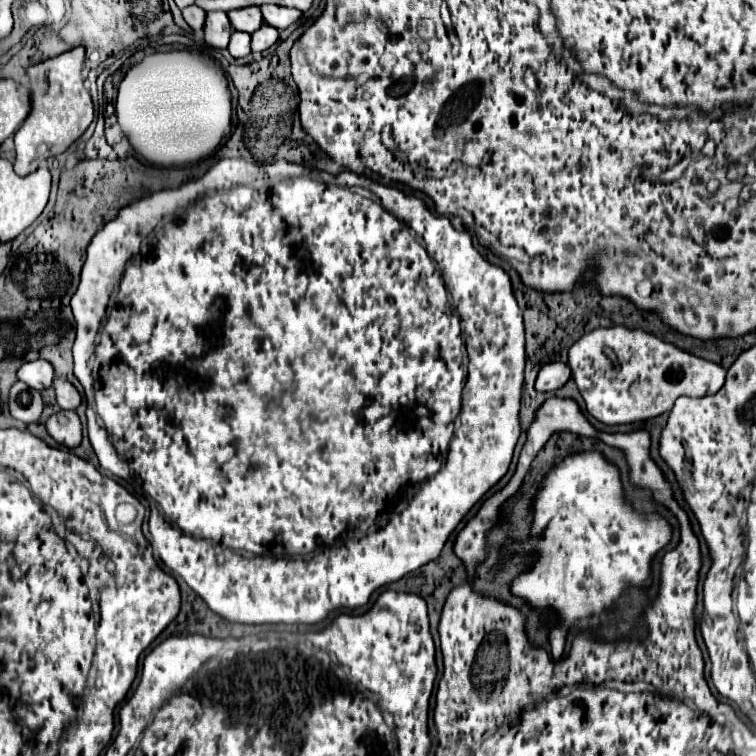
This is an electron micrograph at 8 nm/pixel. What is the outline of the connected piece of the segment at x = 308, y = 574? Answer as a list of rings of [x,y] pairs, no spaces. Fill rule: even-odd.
[[[235,157],[221,159],[202,177],[194,180],[182,184],[176,190],[154,192],[142,200],[132,202],[130,206],[124,206],[114,220],[110,220],[102,230],[96,232],[96,236],[92,238],[92,242],[86,250],[80,286],[78,286],[76,294],[72,296],[70,306],[74,312],[74,320],[76,320],[76,340],[72,347],[73,372],[83,386],[87,400],[88,437],[92,448],[94,448],[94,454],[98,456],[102,470],[110,472],[116,478],[126,478],[128,470],[130,470],[130,476],[136,478],[140,482],[142,490],[162,508],[166,520],[159,514],[156,507],[150,508],[148,519],[150,534],[154,536],[158,556],[174,574],[178,574],[208,604],[208,608],[212,612],[216,612],[218,616],[222,616],[230,622],[242,622],[242,624],[318,624],[318,622],[326,620],[328,614],[334,610],[340,610],[340,608],[354,610],[354,608],[366,606],[370,596],[380,586],[396,582],[396,580],[404,578],[406,574],[418,570],[420,566],[436,560],[440,556],[444,544],[448,542],[450,534],[464,520],[464,516],[470,512],[470,508],[508,472],[514,446],[522,434],[520,416],[518,416],[522,384],[524,384],[524,362],[526,362],[522,310],[516,304],[508,274],[502,268],[492,266],[490,262],[486,262],[482,258],[482,254],[472,246],[470,234],[466,230],[460,232],[452,226],[452,222],[446,216],[432,214],[430,208],[414,194],[402,192],[392,186],[382,186],[376,180],[370,182],[370,178],[366,178],[364,174],[354,174],[354,180],[348,180],[348,184],[346,184],[340,180],[340,176],[332,176],[332,174],[320,172],[320,170],[310,170],[304,164],[294,164],[294,162],[286,162],[286,160],[249,164],[243,158]],[[194,180],[202,180],[202,184],[228,184],[228,186],[220,186],[224,190],[206,194],[200,190],[198,182],[194,184]],[[356,184],[372,190],[380,198],[380,202],[374,202],[372,198],[352,192],[350,188]],[[464,346],[468,346],[468,358],[470,358],[468,372],[464,370],[464,364],[462,364],[462,348]],[[458,414],[461,424],[460,428],[454,432],[454,420],[458,418]]]

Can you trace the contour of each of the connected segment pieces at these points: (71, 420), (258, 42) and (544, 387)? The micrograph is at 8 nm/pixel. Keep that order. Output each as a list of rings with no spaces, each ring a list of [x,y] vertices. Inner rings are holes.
[[[60,410],[46,420],[48,434],[66,448],[76,448],[82,440],[82,424],[74,410]]]
[[[264,24],[262,28],[258,28],[254,34],[252,34],[252,50],[254,52],[264,52],[266,48],[274,46],[278,42],[278,30]]]
[[[562,362],[546,364],[536,378],[536,390],[538,392],[556,392],[570,380],[570,368]]]

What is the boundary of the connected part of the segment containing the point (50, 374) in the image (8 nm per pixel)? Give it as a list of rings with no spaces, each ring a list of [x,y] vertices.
[[[32,360],[26,362],[18,368],[16,372],[18,380],[28,384],[34,390],[46,390],[52,386],[52,378],[54,378],[54,368],[50,362],[46,360]]]

